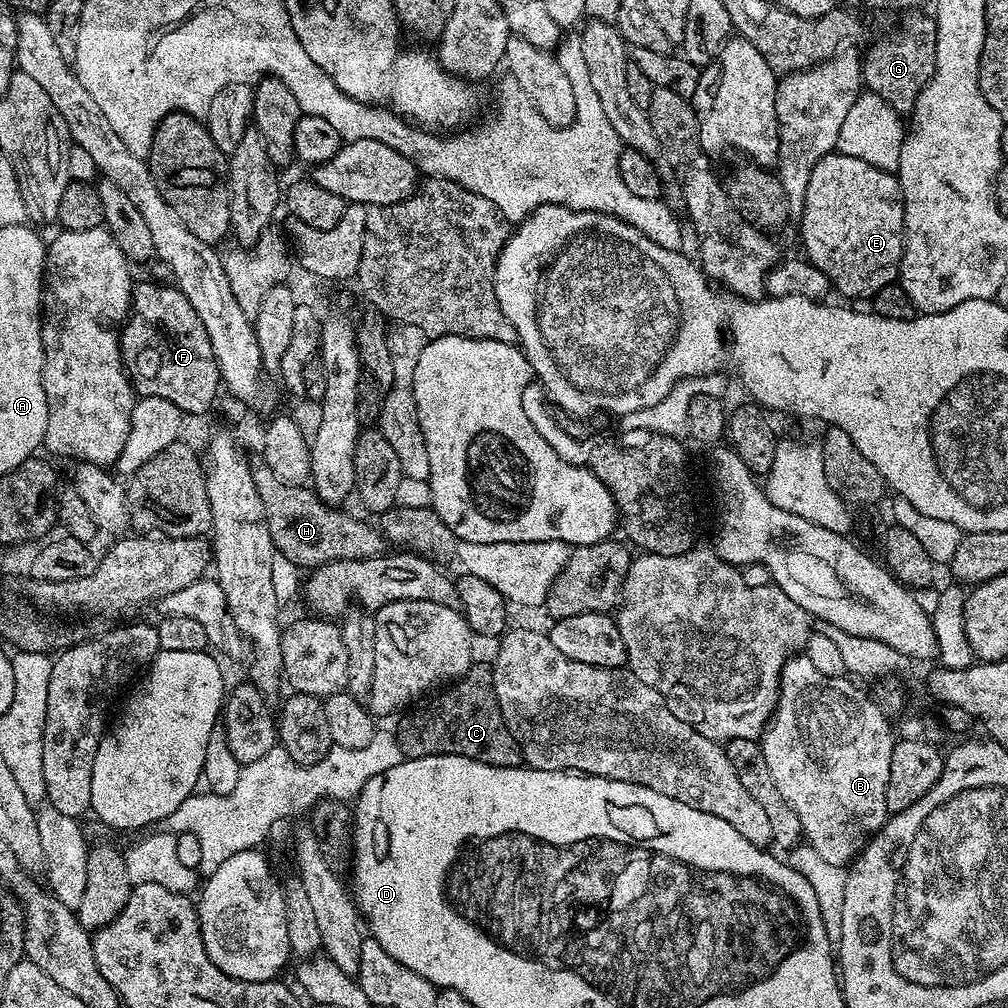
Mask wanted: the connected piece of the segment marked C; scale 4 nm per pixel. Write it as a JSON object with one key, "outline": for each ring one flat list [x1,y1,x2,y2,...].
{"outline":[[473,663,466,675,445,688,448,688,445,692,425,695,399,717,400,725,394,728,394,735,404,757,413,760,427,756,461,756,495,768,517,767,522,760,520,743,510,734,500,713,492,689,491,667,487,663]]}

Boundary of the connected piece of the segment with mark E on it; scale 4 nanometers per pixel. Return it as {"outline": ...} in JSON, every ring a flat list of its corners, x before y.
{"outline":[[834,151,829,156,824,156,814,166,810,174,810,182,806,186,806,202,803,212,799,213,800,220,800,240,804,243,803,255,812,266,817,267,822,274,828,276,831,287,842,295,849,296,852,300,871,301,873,296,878,294,886,286,897,283,900,274,900,263,904,257,904,199,900,193,899,179,891,171,870,166,870,162,862,162,862,158,850,158,846,154]]}

